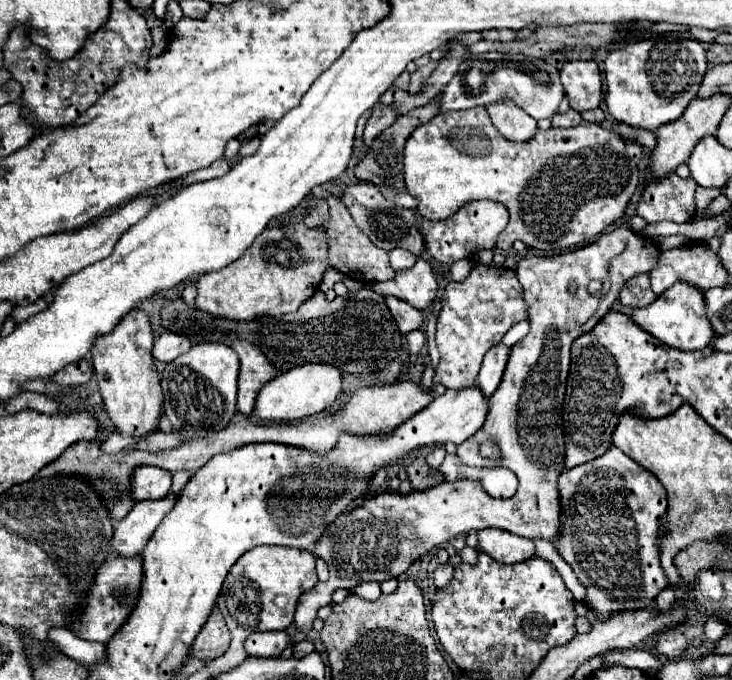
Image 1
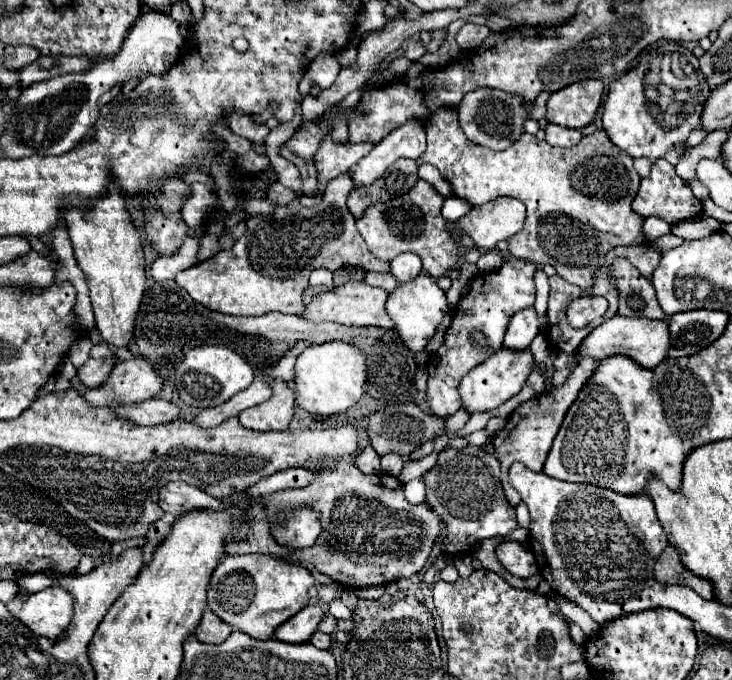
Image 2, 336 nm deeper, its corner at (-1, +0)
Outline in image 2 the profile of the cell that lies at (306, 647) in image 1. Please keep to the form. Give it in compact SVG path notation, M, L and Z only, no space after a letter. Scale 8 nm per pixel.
M316 631L316 633L312 635L310 643L312 643L312 645L316 645L318 649L330 649L330 647L332 647L332 635L322 633L322 631Z

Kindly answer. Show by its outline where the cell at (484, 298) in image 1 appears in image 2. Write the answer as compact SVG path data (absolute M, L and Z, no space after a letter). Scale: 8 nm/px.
M506 259L498 271L480 273L470 283L470 293L464 299L472 299L472 313L456 311L444 345L432 353L432 365L428 365L428 407L438 417L450 417L460 409L462 399L458 393L460 379L474 369L476 365L484 363L490 355L494 355L502 347L502 339L512 315L528 305L534 305L536 299L536 285L534 273L538 265L522 259Z

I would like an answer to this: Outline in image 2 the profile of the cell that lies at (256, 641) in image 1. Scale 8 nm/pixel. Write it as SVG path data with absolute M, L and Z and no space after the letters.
M310 603L300 613L290 617L280 629L276 631L276 639L284 643L306 643L310 641L312 633L318 629L322 619L326 617L326 611L318 603Z

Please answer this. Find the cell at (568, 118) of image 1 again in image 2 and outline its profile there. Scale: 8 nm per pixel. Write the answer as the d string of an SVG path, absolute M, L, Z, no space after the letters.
M552 123L546 127L546 141L550 145L574 147L580 139L582 139L580 129L566 129L566 127L558 127L558 125L552 125Z

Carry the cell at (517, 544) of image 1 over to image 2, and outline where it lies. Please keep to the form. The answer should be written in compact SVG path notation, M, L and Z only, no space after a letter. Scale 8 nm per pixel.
M506 541L498 547L496 551L500 563L516 577L520 579L528 579L532 575L538 573L538 565L536 565L536 559L532 557L532 551L522 547L520 543L516 541Z

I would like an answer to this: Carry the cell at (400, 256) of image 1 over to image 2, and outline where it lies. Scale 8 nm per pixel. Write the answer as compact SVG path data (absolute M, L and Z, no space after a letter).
M402 253L390 261L390 273L400 281L408 283L414 277L418 277L422 271L422 261L416 257L416 253Z

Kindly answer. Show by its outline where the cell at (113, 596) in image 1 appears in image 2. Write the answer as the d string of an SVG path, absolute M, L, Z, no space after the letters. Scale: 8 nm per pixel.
M62 587L28 595L16 619L40 637L58 639L72 619L72 595Z

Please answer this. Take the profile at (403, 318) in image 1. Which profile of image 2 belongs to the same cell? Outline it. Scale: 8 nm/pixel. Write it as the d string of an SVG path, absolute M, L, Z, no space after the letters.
M350 281L346 285L340 285L332 291L326 293L318 293L300 313L300 317L312 321L312 323L322 323L322 321L332 321L338 325L346 325L346 327L384 327L384 329L392 329L392 321L386 315L384 303L388 299L388 293L384 289L378 287L370 287L364 281Z

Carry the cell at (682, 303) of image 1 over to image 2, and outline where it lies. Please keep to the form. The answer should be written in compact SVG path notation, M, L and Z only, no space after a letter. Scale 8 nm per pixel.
M616 315L616 317L612 317L592 329L592 333L576 349L576 361L590 357L596 363L600 363L602 359L612 357L612 355L626 355L632 361L636 361L640 367L654 369L658 363L662 363L666 359L668 345L670 345L670 337L668 337L668 323L666 321L644 321L642 317L630 319L630 317Z

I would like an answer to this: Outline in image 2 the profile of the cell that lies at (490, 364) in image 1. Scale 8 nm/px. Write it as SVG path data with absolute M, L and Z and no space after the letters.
M526 307L520 313L516 313L516 317L512 317L506 337L504 337L504 347L510 349L528 349L532 339L538 335L540 327L538 327L538 315L534 307Z

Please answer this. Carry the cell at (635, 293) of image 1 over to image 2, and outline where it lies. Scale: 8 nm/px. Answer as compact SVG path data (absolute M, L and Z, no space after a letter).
M616 259L612 269L614 283L620 291L620 309L618 315L624 317L646 317L646 319L664 319L666 313L660 309L650 279L640 277L636 267L626 259Z

